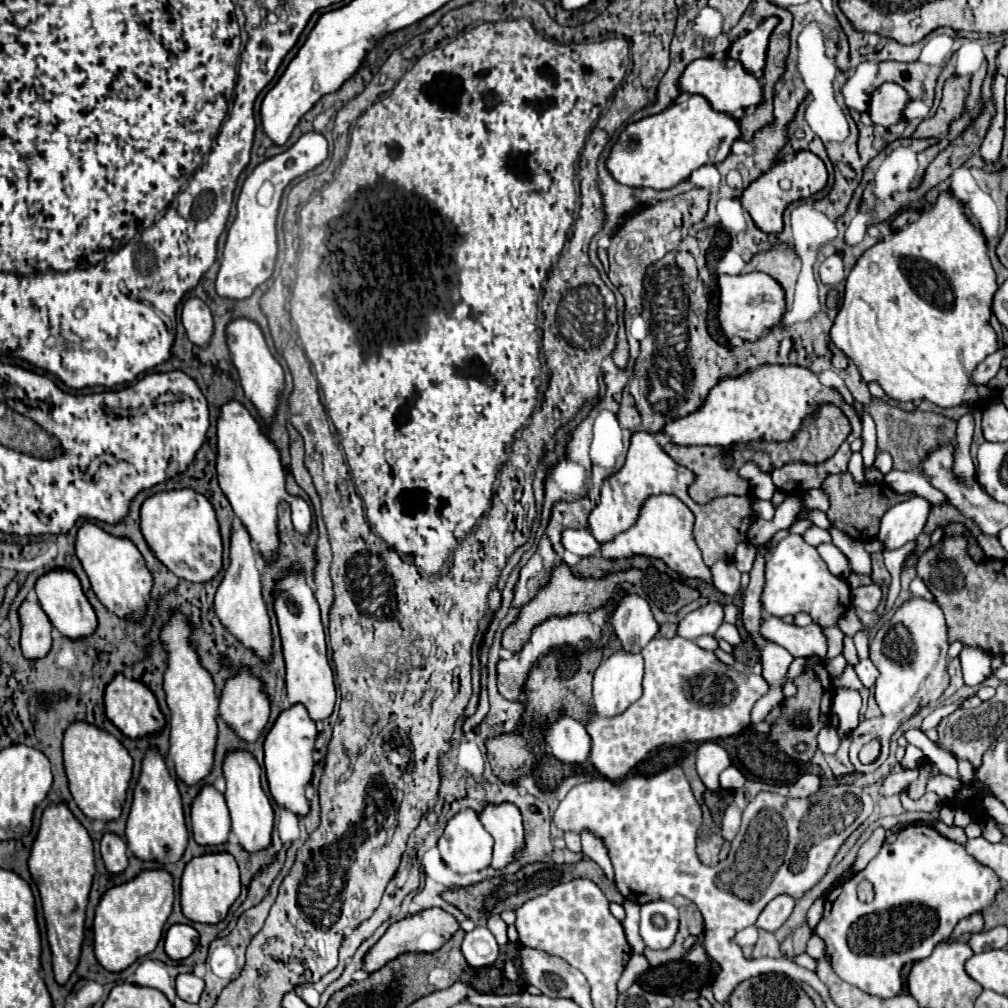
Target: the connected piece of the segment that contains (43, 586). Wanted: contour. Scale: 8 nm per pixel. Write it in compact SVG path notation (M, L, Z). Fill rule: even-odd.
M52 570L44 576L40 576L38 582L36 582L36 594L38 594L42 610L48 614L50 622L58 628L58 632L62 636L66 636L70 640L78 640L78 638L86 638L86 636L94 634L94 630L98 626L98 618L96 618L92 604L86 598L86 594L82 592L80 580L76 578L74 572Z

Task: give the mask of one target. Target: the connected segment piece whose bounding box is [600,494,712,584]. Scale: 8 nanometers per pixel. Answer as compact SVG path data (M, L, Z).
M668 494L652 496L644 502L644 508L640 510L640 518L636 520L636 524L628 532L616 536L616 540L602 544L600 552L604 558L632 558L636 554L648 558L660 558L674 572L686 578L700 578L712 584L710 568L702 562L702 554L700 548L696 546L692 530L694 530L694 514L680 498Z

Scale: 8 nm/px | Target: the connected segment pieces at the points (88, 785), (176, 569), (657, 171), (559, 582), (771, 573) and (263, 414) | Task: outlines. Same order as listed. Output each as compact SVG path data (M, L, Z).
M74 722L64 732L64 766L70 792L88 820L110 822L120 816L132 778L132 764L134 762L128 750L106 730L86 722Z
M190 488L158 492L150 496L140 510L142 534L156 554L178 578L188 582L208 582L222 568L222 536L218 518L210 500Z
M694 94L656 116L628 124L614 144L606 166L620 184L668 190L678 182L688 180L696 168L720 164L730 154L736 138L740 138L736 118L714 110L704 96Z
M566 564L556 566L554 572L552 572L552 580L546 584L544 590L540 590L540 596L536 596L536 600L528 602L524 608L520 608L518 620L516 620L512 626L506 628L506 632L504 632L504 636L502 636L502 646L504 646L506 650L510 650L512 654L516 654L516 652L520 652L522 646L530 640L532 630L534 630L538 624L542 624L544 620L548 620L548 618L552 618L552 616L568 616L568 614L578 614L578 612L588 612L588 614L590 614L590 612L598 610L600 606L604 606L604 604L610 600L614 588L616 588L618 584L622 584L624 580L626 580L626 582L632 582L632 584L640 584L642 572L640 572L640 570L628 570L628 572L608 574L608 576L604 576L604 578L600 578L600 580L594 580L594 578L576 578Z
M788 534L784 540L778 542L778 546L772 550L772 554L766 560L766 584L764 584L764 592L762 592L762 604L768 614L778 616L778 618L782 618L786 614L796 616L798 612L806 612L812 618L812 622L816 622L820 626L838 626L840 616L850 606L850 586L848 586L846 578L830 574L826 562L820 558L816 548L810 546L800 534Z
M246 318L234 320L226 328L226 338L228 338L228 348L230 348L230 354L232 354L232 362L238 368L238 374L240 374L244 394L254 404L254 408L256 408L258 416L264 420L264 424L270 426L274 416L276 416L280 394L284 390L282 366L278 364L278 360L268 350L266 340L262 336L262 330L258 328L256 322L250 322Z

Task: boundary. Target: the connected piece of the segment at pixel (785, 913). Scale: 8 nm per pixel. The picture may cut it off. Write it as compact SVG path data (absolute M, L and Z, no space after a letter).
M778 896L764 908L764 912L758 916L756 926L766 930L766 932L776 932L792 914L794 910L794 900L788 900L788 896Z

